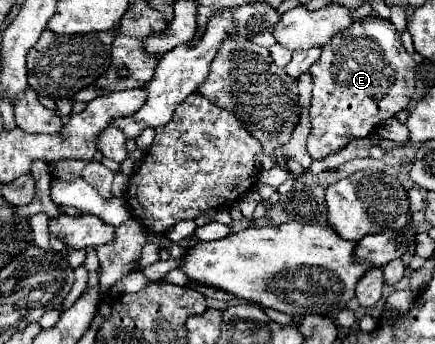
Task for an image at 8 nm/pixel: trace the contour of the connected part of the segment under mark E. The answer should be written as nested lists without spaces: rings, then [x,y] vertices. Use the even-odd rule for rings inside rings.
[[[365,18],[353,24],[353,28],[331,38],[327,46],[323,46],[321,58],[309,68],[313,76],[313,98],[311,98],[311,134],[307,138],[307,150],[313,160],[323,160],[329,154],[343,150],[353,138],[365,138],[377,130],[385,120],[393,118],[399,110],[409,106],[411,96],[415,94],[417,80],[417,64],[405,52],[401,38],[393,24],[383,18]]]

